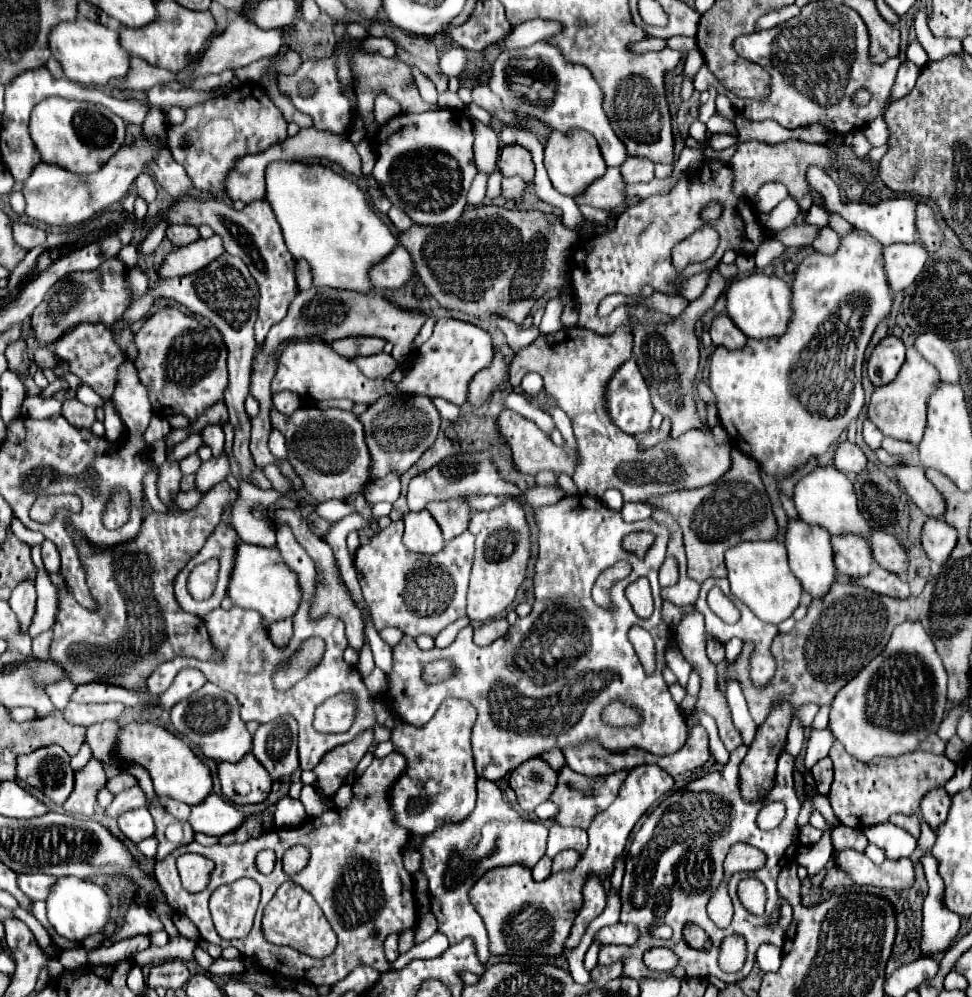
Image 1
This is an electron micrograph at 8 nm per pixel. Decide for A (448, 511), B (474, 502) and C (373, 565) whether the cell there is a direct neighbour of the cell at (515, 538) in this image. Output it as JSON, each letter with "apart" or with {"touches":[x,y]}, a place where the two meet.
{"A":{"touches":[469,519]},"B":{"touches":[491,507]},"C":{"touches":[471,568]}}

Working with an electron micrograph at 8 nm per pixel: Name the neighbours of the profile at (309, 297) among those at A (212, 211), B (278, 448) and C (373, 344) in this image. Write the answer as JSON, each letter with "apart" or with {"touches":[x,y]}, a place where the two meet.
{"A":{"touches":[281,319]},"B":{"touches":[268,446]},"C":{"touches":[359,336]}}

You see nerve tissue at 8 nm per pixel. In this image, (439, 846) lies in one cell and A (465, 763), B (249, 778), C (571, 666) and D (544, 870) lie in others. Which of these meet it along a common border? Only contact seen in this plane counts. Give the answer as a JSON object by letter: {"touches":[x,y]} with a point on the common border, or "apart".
{"A":{"touches":[464,818]},"B":"apart","C":{"touches":[487,779]},"D":{"touches":[538,861]}}

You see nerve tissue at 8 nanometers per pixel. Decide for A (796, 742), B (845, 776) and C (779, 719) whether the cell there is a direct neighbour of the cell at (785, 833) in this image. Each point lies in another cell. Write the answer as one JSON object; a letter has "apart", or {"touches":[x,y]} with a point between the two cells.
{"A":{"touches":[789,753]},"B":"apart","C":{"touches":[763,791]}}

